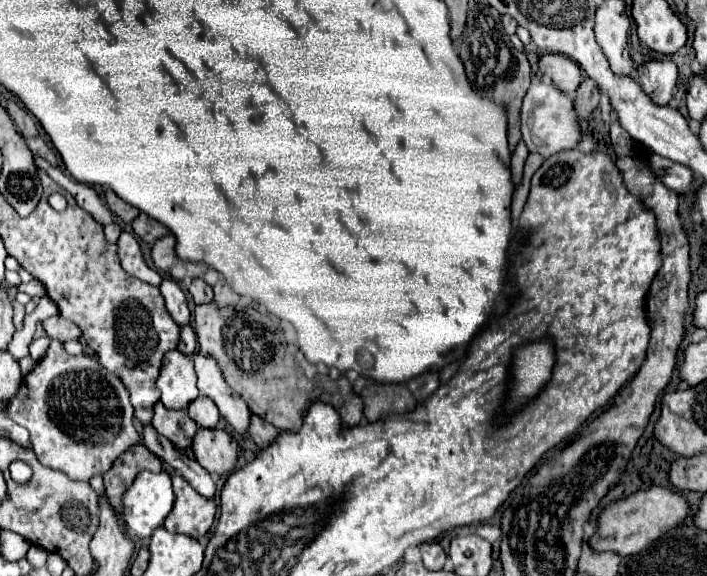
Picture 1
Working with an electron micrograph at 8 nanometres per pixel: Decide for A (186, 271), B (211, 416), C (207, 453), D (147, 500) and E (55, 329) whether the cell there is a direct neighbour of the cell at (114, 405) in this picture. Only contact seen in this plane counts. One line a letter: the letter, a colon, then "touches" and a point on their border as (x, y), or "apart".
A: apart
B: apart
C: apart
D: apart
E: touches (57, 340)

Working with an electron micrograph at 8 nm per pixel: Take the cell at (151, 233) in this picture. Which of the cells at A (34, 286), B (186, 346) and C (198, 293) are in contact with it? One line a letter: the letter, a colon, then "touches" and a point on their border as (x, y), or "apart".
A: apart
B: apart
C: apart

